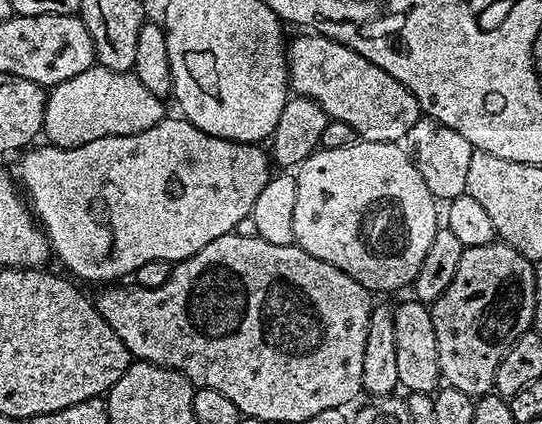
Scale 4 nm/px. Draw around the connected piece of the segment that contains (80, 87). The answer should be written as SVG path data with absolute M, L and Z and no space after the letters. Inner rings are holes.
M99 66L82 70L75 78L54 85L47 98L42 132L45 137L48 135L47 143L57 148L82 146L94 142L94 138L133 136L166 119L165 101L150 94L136 75Z

